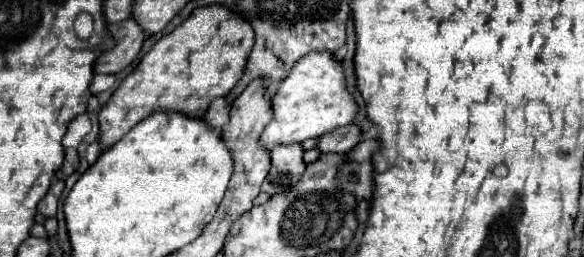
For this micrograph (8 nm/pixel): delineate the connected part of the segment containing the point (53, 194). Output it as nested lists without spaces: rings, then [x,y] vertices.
[[[52,187],[50,193],[38,203],[38,211],[44,217],[54,217],[56,215],[56,205],[58,205],[58,191],[54,191],[54,187]]]

